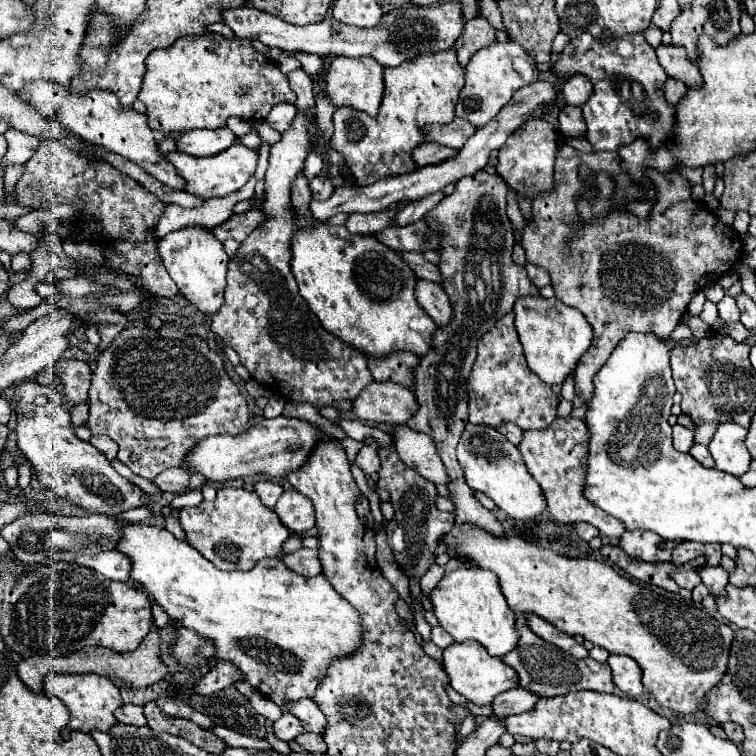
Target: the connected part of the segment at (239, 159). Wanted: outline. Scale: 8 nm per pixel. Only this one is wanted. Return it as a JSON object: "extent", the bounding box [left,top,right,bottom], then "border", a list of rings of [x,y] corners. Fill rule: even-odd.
{"extent":[165,145,257,201],"border":[[[233,145],[213,157],[191,157],[185,153],[167,153],[165,155],[167,161],[171,161],[171,165],[175,165],[177,173],[181,173],[183,177],[183,191],[191,193],[203,201],[211,199],[211,197],[225,197],[233,191],[239,191],[249,177],[255,173],[257,167],[257,153],[253,149],[247,149],[245,145]]]}

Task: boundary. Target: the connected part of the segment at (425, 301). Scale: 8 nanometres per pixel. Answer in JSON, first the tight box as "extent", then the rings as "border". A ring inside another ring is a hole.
{"extent":[415,279,453,325],"border":[[[417,279],[415,299],[419,299],[419,305],[425,309],[425,313],[437,325],[447,325],[451,321],[453,309],[451,309],[449,297],[443,293],[439,283],[433,283],[433,281],[427,281],[427,279]]]}

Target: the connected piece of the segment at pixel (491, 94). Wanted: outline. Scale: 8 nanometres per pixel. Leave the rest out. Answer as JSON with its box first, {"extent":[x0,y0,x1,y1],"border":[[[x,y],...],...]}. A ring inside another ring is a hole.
{"extent":[455,41,539,129],"border":[[[513,41],[495,43],[491,47],[479,49],[479,53],[475,53],[475,57],[471,57],[471,61],[467,63],[465,71],[467,71],[465,87],[463,87],[459,103],[455,107],[455,115],[471,121],[471,125],[475,125],[475,129],[481,129],[483,125],[487,125],[499,113],[499,109],[513,97],[513,93],[519,87],[535,83],[539,77],[535,61],[531,61],[527,51]]]}

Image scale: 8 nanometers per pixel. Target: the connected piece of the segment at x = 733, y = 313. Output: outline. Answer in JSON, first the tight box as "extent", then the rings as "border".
{"extent":[717,295,739,323],"border":[[[725,295],[725,297],[717,303],[717,307],[719,307],[719,317],[721,317],[723,321],[727,321],[727,323],[737,323],[737,321],[739,321],[739,309],[737,309],[737,303],[735,303],[733,297]]]}

